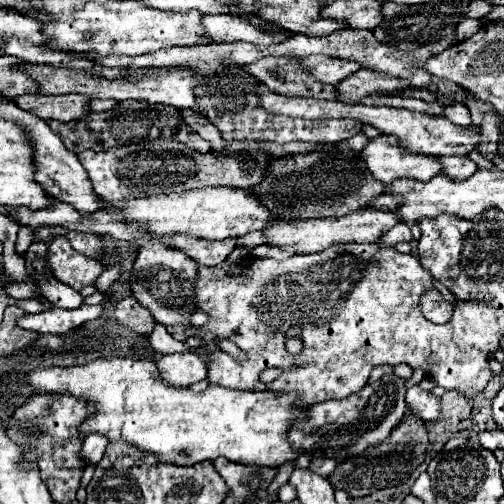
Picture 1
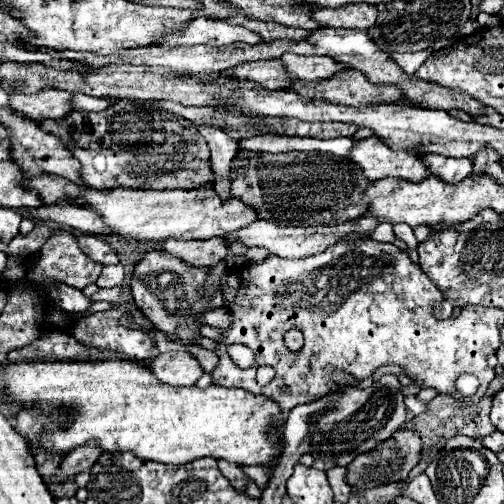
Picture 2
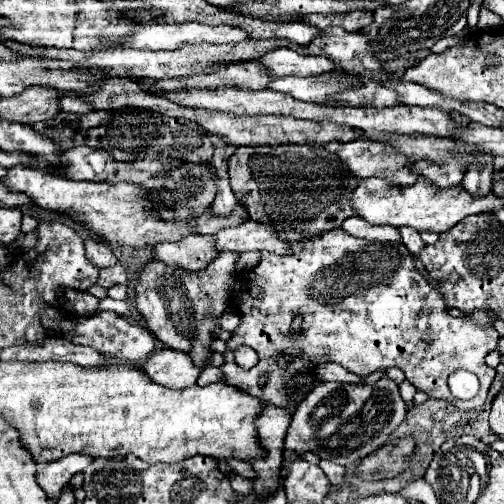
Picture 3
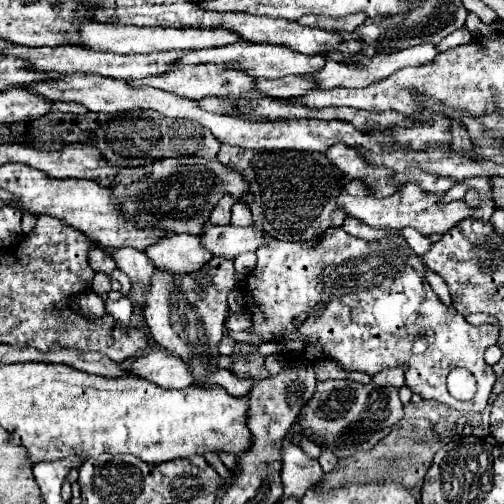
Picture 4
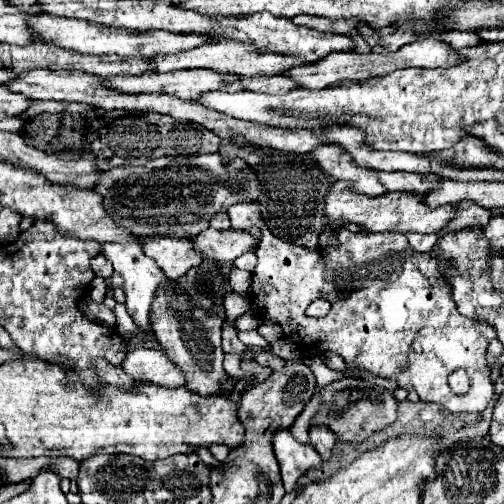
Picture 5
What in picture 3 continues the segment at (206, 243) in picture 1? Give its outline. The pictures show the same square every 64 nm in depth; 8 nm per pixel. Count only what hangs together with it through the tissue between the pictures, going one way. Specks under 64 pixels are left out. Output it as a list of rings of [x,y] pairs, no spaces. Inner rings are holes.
[[[188,234],[178,242],[162,242],[154,246],[154,260],[182,270],[204,270],[216,254],[212,236],[202,234]]]

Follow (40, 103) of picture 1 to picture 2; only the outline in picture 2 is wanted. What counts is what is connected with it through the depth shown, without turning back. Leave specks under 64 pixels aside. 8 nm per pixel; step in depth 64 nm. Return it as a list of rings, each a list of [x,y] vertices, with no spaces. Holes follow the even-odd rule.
[[[44,88],[36,94],[14,94],[10,98],[10,108],[32,118],[32,120],[48,120],[48,118],[64,118],[72,112],[70,94],[56,88]]]

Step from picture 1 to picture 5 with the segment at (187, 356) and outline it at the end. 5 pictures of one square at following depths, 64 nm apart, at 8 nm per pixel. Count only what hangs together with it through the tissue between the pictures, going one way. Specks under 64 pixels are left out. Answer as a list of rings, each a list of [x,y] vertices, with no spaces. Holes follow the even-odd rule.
[[[134,348],[126,352],[122,360],[124,372],[138,382],[158,384],[164,388],[178,388],[184,386],[184,374],[164,356],[162,350],[150,348]]]

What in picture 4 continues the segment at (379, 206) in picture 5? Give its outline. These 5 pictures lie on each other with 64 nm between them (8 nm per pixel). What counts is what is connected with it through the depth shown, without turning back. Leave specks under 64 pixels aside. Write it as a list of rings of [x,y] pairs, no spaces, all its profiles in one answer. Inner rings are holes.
[[[352,180],[346,184],[348,190],[342,190],[338,194],[338,210],[344,210],[346,216],[352,216],[364,224],[368,224],[370,228],[378,228],[378,230],[396,230],[400,232],[406,226],[412,226],[414,230],[418,230],[420,234],[444,234],[448,232],[452,226],[456,226],[460,220],[464,220],[464,216],[468,216],[468,206],[464,200],[456,200],[456,202],[448,202],[448,204],[436,204],[436,194],[424,194],[420,188],[416,188],[416,184],[406,184],[400,190],[396,190],[394,194],[386,196],[386,198],[374,198],[372,194],[366,194],[360,188],[358,180]]]

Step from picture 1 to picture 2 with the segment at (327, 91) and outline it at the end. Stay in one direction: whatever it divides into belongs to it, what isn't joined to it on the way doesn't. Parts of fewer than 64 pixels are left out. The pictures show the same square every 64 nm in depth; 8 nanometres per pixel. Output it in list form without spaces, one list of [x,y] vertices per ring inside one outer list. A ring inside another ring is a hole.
[[[276,60],[244,62],[240,66],[224,70],[222,76],[250,80],[250,82],[260,84],[266,90],[280,90],[280,84],[284,84],[284,80],[292,80],[290,76],[284,76],[284,68],[280,68],[280,64],[276,64]]]

